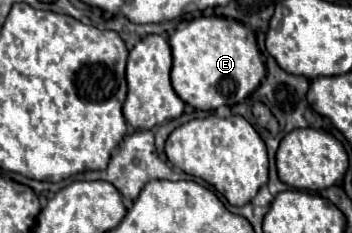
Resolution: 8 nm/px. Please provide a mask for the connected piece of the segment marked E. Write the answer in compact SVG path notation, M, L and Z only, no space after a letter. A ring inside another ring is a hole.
M200 16L187 21L169 37L171 45L171 85L175 93L195 109L211 111L219 105L237 105L257 89L265 77L255 31L235 19Z

